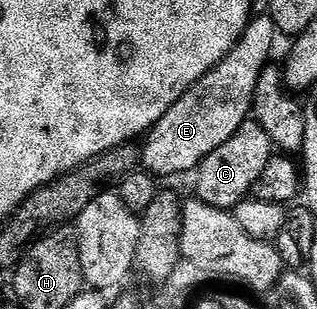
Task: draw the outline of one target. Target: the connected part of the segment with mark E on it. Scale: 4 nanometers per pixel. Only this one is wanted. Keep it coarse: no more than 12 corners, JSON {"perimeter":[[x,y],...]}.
{"perimeter":[[266,18],[147,132],[142,170],[194,172],[252,114]]}

